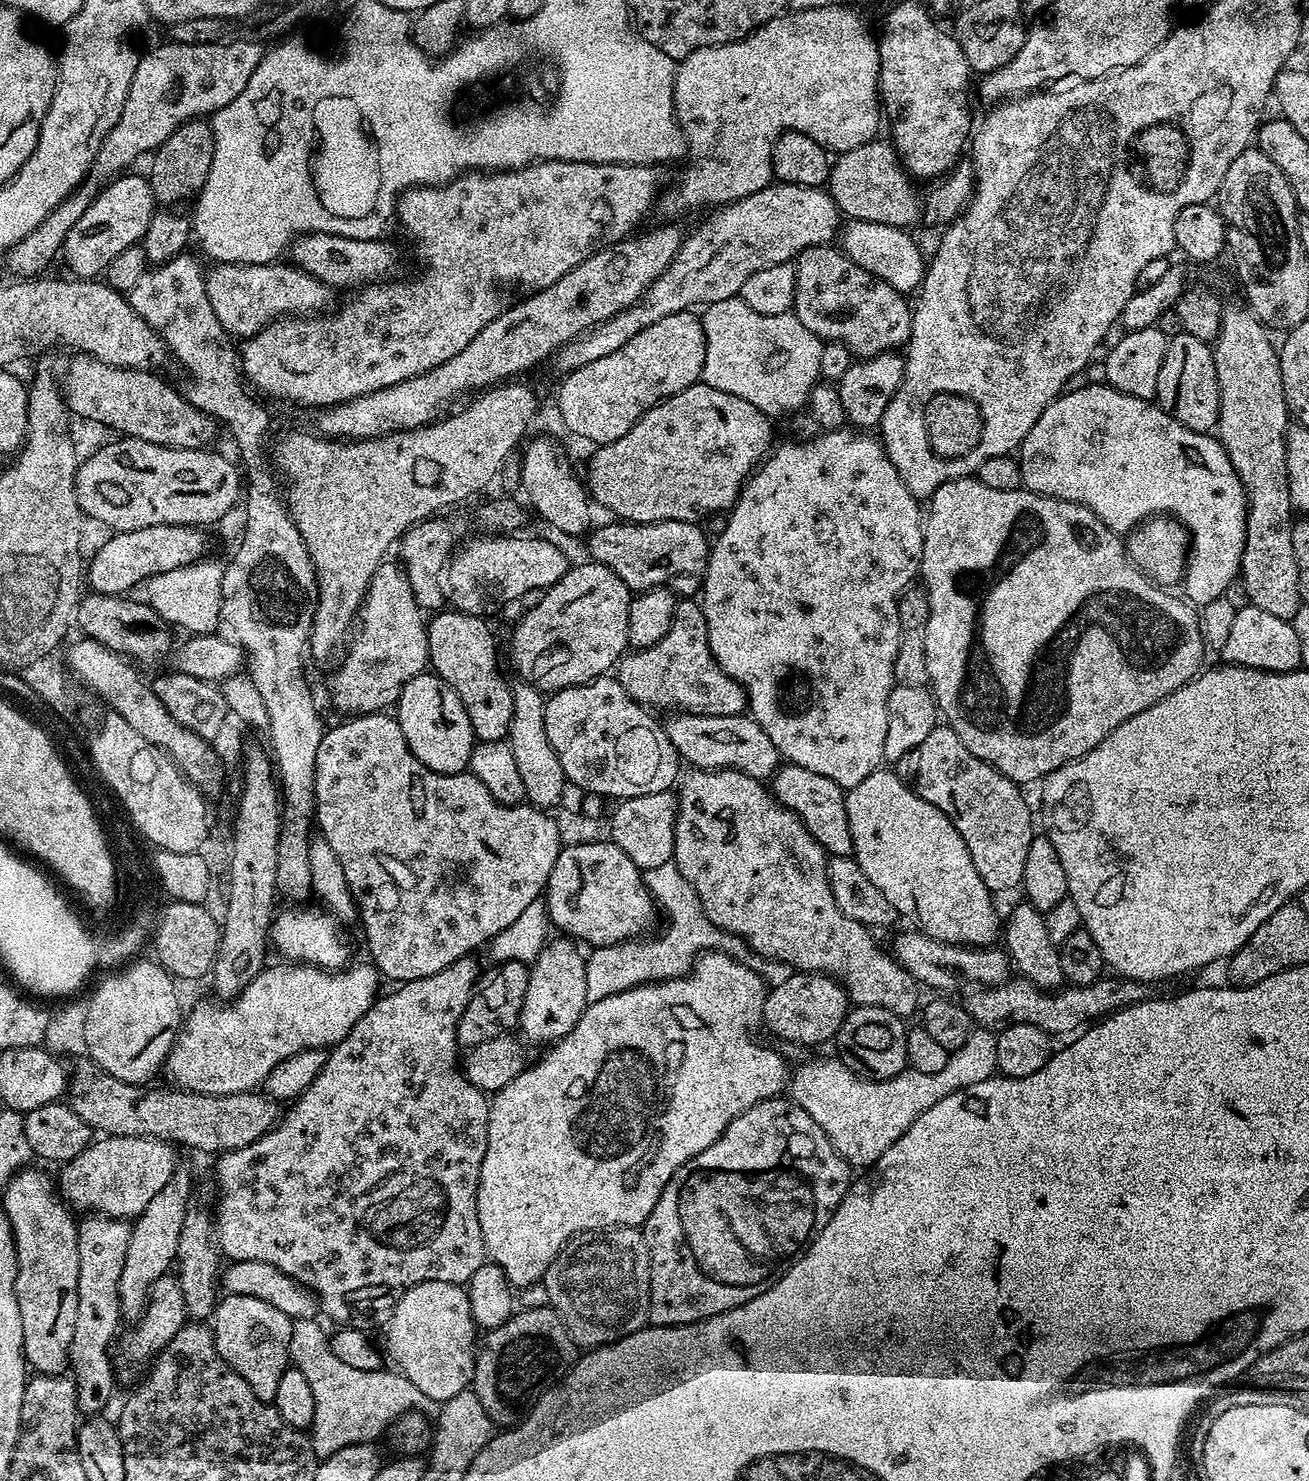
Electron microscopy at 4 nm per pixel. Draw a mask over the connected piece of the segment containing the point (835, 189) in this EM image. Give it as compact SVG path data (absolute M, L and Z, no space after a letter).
M877 138L858 146L858 150L839 153L832 160L826 190L845 217L908 230L920 220L920 196L916 193L913 177L900 163L895 147L884 140Z

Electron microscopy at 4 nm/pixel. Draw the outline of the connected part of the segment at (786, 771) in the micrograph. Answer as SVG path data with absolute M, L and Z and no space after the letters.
M785 763L777 768L775 776L771 777L770 791L800 819L810 830L812 837L820 841L829 857L853 855L850 822L844 805L845 789L838 787L830 778L822 778L822 774L814 774L814 770Z

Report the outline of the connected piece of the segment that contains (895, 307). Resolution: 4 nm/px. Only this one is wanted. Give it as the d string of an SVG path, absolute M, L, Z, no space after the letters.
M832 246L803 248L796 257L794 314L821 341L846 345L853 357L867 358L900 350L912 332L912 308L905 293L894 290Z

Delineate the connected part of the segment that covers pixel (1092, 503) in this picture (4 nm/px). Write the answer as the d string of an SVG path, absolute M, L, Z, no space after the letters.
M1088 382L1084 386L1085 388L1076 389L1073 387L1071 390L1057 396L1050 406L1046 406L1046 410L1042 410L1042 418L1038 418L1038 422L1034 422L1030 434L1026 434L1026 438L1018 449L1023 487L1029 492L1037 492L1039 496L1053 496L1056 500L1069 500L1075 504L1086 506L1110 531L1117 534L1132 532L1138 524L1147 520L1155 512L1175 517L1187 528L1190 537L1190 551L1182 581L1182 589L1184 588L1185 592L1183 592L1183 595L1196 606L1203 606L1221 599L1227 586L1240 575L1240 563L1242 562L1244 543L1246 542L1248 495L1244 492L1244 484L1238 478L1238 474L1219 439L1215 435L1206 432L1195 432L1186 426L1182 426L1182 422L1178 422L1171 414L1165 412L1159 403L1134 398L1130 394L1122 394L1118 389L1108 387L1107 383L1092 384Z

